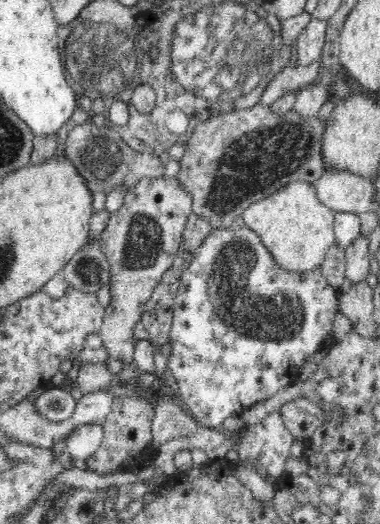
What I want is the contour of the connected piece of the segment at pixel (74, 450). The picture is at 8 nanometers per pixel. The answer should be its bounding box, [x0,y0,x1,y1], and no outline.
[66,424,104,459]

